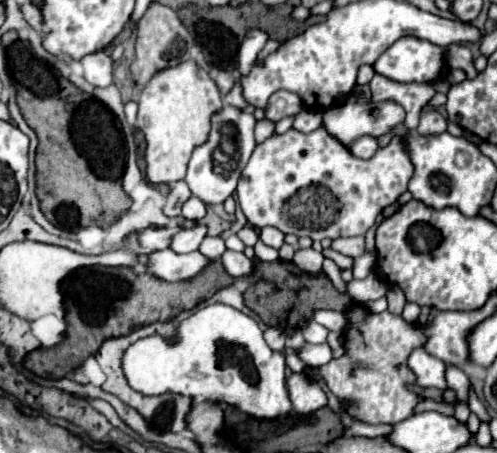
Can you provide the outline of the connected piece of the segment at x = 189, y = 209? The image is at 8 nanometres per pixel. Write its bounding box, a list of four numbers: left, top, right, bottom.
[182,196,206,222]

